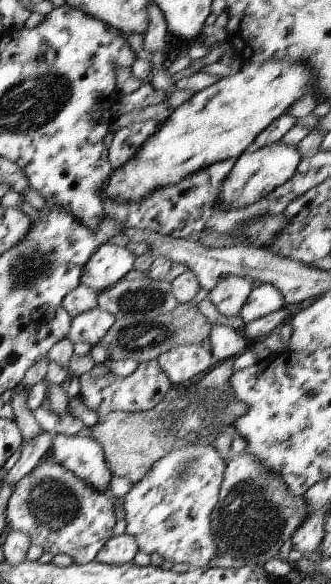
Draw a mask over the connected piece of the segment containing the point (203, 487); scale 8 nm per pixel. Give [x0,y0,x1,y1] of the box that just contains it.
[120,444,226,568]

